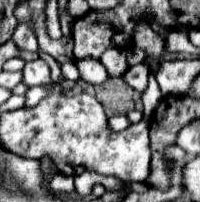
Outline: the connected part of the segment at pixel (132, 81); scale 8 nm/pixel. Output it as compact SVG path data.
M139 63L139 65L131 65L125 75L123 81L133 87L135 91L145 91L147 89L147 77L149 77L149 65L147 63Z

